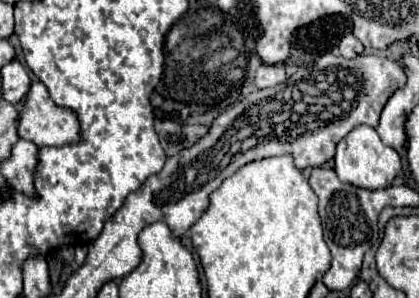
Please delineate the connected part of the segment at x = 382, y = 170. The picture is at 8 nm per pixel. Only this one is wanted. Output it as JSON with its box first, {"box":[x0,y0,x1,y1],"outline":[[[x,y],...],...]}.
{"box":[334,126,402,190],"outline":[[[358,126],[348,136],[344,136],[336,146],[334,162],[336,162],[334,170],[342,182],[348,182],[348,184],[354,184],[360,188],[368,188],[368,190],[390,186],[390,182],[402,170],[402,162],[400,162],[398,152],[394,148],[386,146],[380,140],[376,128],[372,128],[372,126]]]}

